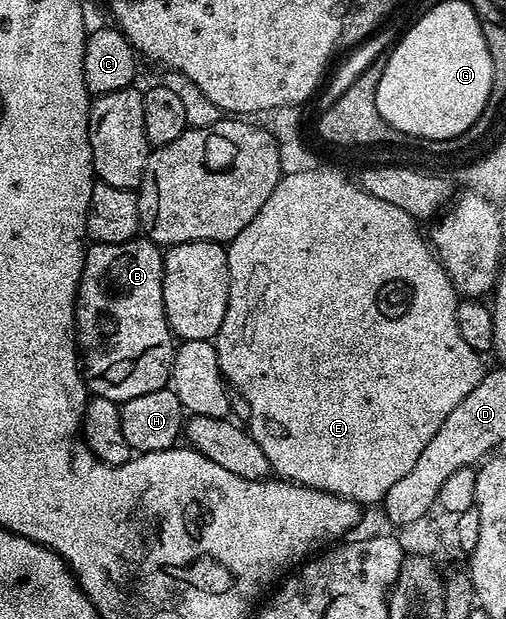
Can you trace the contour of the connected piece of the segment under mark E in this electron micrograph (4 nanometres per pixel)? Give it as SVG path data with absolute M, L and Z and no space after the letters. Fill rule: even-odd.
M320 166L300 174L282 175L275 190L271 190L271 198L263 202L263 210L259 210L259 214L255 214L255 218L251 218L243 230L239 230L235 239L228 241L229 297L227 310L223 314L223 326L219 326L215 337L217 365L235 391L247 398L251 406L247 431L255 442L259 442L259 450L263 450L270 469L280 479L320 492L330 492L362 506L380 505L391 486L395 486L403 474L411 474L415 462L419 462L419 454L423 454L423 446L435 438L439 426L447 422L447 414L451 414L451 410L455 410L455 406L459 406L459 402L463 402L463 398L467 398L467 394L471 394L471 390L475 390L475 386L479 386L485 377L487 365L481 361L484 360L482 353L471 350L471 346L463 342L463 334L459 334L458 290L426 233L424 236L417 228L420 228L418 221L399 210L399 206L391 206L391 202L383 202L375 198L375 194L367 194L356 179L348 180L343 173ZM392 280L409 280L409 288L413 291L409 309L394 320L377 309L377 295L381 287Z

